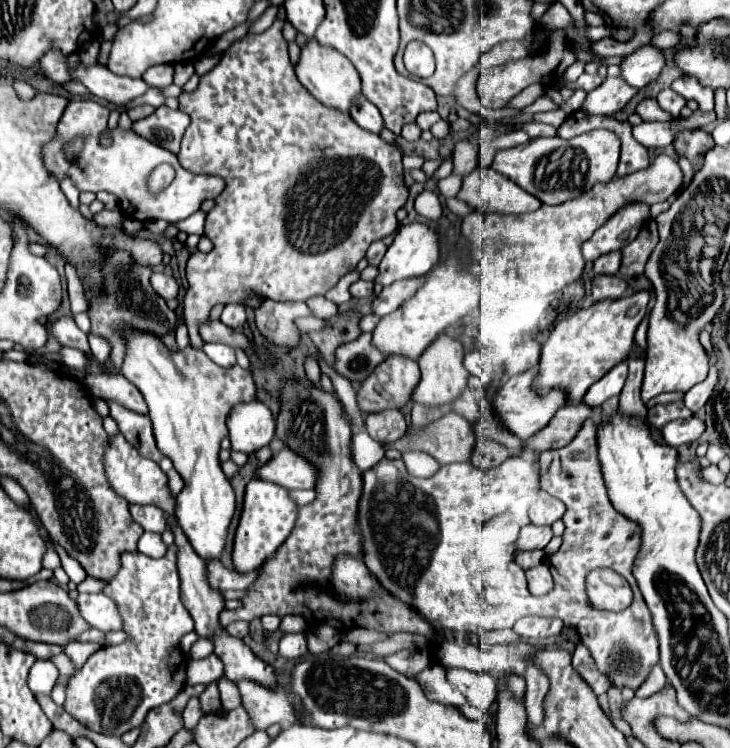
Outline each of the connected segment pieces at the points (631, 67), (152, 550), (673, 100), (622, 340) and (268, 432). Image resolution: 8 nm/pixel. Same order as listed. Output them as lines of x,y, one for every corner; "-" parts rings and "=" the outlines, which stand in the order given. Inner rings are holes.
645,45
645,47
633,51
631,55
623,57
623,61
619,65
621,79
631,87
641,89
647,83
651,83
653,79
657,79
657,75
663,69
663,63
665,63
665,59
663,59
661,51
651,45
=
145,533
141,539
139,539
139,551
147,557
163,557
167,547
163,545
161,541
161,535
155,535
155,533
=
663,89
659,95
657,95
657,103
663,111
667,111
671,117
679,117
679,111
685,107
685,99
681,95
677,95
675,91
671,89
=
639,291
633,297
597,301
591,307
579,309
573,315
561,319
551,329
549,339
543,343
535,389
539,393
547,393
553,387
565,387
571,401
581,399
595,381
599,381
617,363
629,357
635,341
635,331
647,315
647,303
649,291
-
631,309
635,309
633,317
629,317
=
261,401
235,405
227,417
231,449
245,455
269,445
275,435
275,419
267,405

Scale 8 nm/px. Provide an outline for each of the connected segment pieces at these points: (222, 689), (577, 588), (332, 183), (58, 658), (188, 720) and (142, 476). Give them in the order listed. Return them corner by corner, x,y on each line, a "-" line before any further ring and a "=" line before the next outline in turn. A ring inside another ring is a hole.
221,677
219,679
219,693
221,693
221,703
223,703
223,707
227,711
239,707
239,691
237,691
237,685
231,683
227,677
=
591,417
583,423
577,437
561,449
543,451
541,463
541,489
561,499
567,507
563,515
565,535
559,553
545,559
551,567
555,587
537,599
523,599
521,615
557,617
577,629
581,643
591,651
597,667
609,675
615,687
637,689
649,673
649,667
659,661
659,639
651,621
651,613
643,601
639,585
633,577
633,563
641,549
641,527
621,515
609,501
603,481
599,453
597,453
597,419
-
607,567
623,575
633,589
633,603
619,611
599,611
587,603
585,579
591,569
=
275,19
273,25
259,35
247,35
241,41
235,41
223,55
221,61
201,77
197,91
193,93
181,93
179,103
181,111
191,117
191,125
183,137
181,151
179,151
179,163
191,173
207,173
207,175
219,175
225,179
225,191
215,199
215,207
207,213
205,223
205,235
213,241
211,253
195,251
187,261
187,281
189,289
185,295
185,319
189,327
191,347
203,347
203,339
199,337
197,325
203,323
209,317
209,311
217,303
239,303
245,305
249,297
259,299
271,299
271,301
307,301
315,295
325,295
347,271
355,269
357,263
365,257
369,245
377,239
383,239
385,235
391,235
397,229
397,217
395,213
405,205
407,201
407,187
403,183
403,167
401,167
401,151
389,143
385,143
379,135
371,135
369,131
363,131
349,115
343,115
335,109
323,107
323,103
315,101
307,89
299,83
295,69
289,61
287,43
281,35
285,25
285,19
=
59,653
59,655
53,655
51,661
53,661
53,663
57,665
57,669
59,669
59,681
65,681
65,679
69,677
69,673
73,671
73,665
71,665
69,657
67,657
65,653
=
189,699
189,703
185,707
185,716
183,717
184,728
187,730
193,730
193,728
199,722
199,719
203,717
201,713
201,705
199,705
199,699
=
121,433
109,437
109,441
105,445
105,453
103,453
103,467
105,467
109,485
127,503
155,505
155,507
163,509
165,513
173,513
175,499
171,499
171,495
167,491
167,475
159,469
159,465
155,461
143,457

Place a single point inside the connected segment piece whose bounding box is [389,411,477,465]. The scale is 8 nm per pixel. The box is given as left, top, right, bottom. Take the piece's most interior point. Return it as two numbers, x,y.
452,438

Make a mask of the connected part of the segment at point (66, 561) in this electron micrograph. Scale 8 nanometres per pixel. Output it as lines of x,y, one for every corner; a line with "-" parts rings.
51,543
53,547
55,547
55,551
59,553
59,557
61,557
61,565
63,565
63,569
65,569
65,573
69,575
69,579
73,581
73,583
81,583
85,577
87,577
87,573
83,571
83,567
75,561
75,559
71,559
59,545
55,545
55,543

